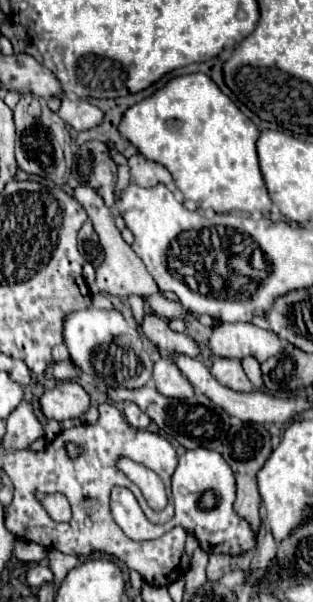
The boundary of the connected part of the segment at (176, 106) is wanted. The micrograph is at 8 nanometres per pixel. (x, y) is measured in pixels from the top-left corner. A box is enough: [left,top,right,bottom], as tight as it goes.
[118,73,272,213]

